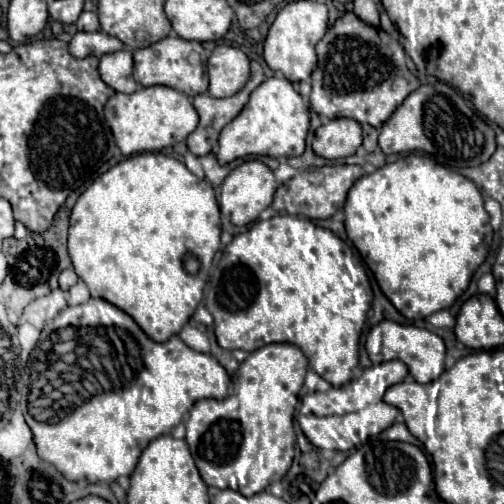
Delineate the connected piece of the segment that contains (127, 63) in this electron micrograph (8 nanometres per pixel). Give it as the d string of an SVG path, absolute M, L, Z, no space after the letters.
M118 50L100 58L100 78L116 92L134 92L138 88L132 78L132 54L130 50Z

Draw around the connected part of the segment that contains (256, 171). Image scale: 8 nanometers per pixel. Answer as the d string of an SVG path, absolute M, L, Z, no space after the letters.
M260 160L242 162L222 182L220 210L222 210L224 216L230 218L232 224L246 226L246 224L254 222L260 216L260 212L272 204L272 198L274 198L276 188L278 188L278 182L276 182L272 170L264 162L260 162Z

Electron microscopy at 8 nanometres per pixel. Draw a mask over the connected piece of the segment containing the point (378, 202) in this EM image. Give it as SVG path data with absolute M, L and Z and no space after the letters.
M408 154L392 164L384 164L374 174L362 176L348 192L344 214L348 238L376 276L384 296L408 320L422 320L438 310L450 308L468 288L472 274L484 262L492 242L490 216L482 208L482 196L476 184L456 170L440 166L428 154Z

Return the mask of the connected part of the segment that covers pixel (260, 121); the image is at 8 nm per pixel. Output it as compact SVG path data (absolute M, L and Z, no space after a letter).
M272 76L264 80L252 94L242 112L222 128L220 132L220 164L228 164L244 156L300 156L304 152L304 142L310 126L310 112L302 96L292 88L286 78Z

